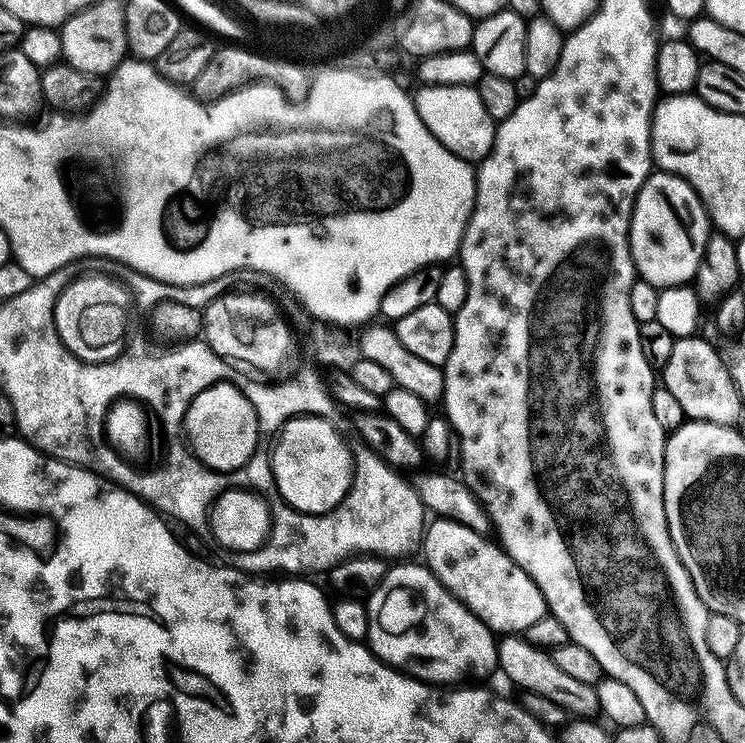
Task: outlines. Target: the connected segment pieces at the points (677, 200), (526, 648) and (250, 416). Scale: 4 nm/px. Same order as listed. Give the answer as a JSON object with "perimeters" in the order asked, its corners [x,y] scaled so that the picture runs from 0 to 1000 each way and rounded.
{"perimeters":[[[[877,229],[871,231],[870,238],[864,241],[864,248],[854,257],[854,271],[848,275],[848,296],[843,300],[843,330],[846,331],[846,342],[848,351],[854,359],[855,373],[867,380],[872,380],[879,388],[898,388],[906,382],[923,382],[934,369],[934,357],[940,351],[940,343],[945,338],[945,332],[950,326],[953,316],[953,297],[950,288],[946,285],[942,272],[937,266],[937,261],[929,254],[921,244],[907,236],[905,231],[893,231],[890,229]]],[[[682,853],[667,865],[666,892],[670,903],[677,903],[677,910],[687,921],[694,921],[694,927],[717,934],[728,934],[728,939],[738,939],[749,950],[757,953],[758,960],[773,966],[795,966],[805,958],[805,946],[799,925],[787,918],[774,915],[757,906],[744,892],[740,876],[729,878],[718,872],[719,867],[713,861],[703,860],[698,853]]],[[[293,513],[278,521],[259,544],[244,575],[244,584],[255,590],[255,600],[263,603],[266,616],[303,638],[315,637],[319,627],[332,624],[344,602],[348,602],[346,590],[352,587],[344,548],[322,520],[319,522],[307,514]]]]}

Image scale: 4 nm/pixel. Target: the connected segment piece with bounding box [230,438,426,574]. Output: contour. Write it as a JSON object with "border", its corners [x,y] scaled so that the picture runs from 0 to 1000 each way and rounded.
{"border":[[[478,590],[471,594],[470,598],[472,610],[472,651],[468,654],[467,662],[464,662],[463,669],[459,670],[456,676],[451,678],[448,684],[442,684],[439,686],[430,686],[420,692],[413,686],[404,686],[400,684],[392,684],[380,670],[372,672],[373,676],[364,677],[364,705],[362,713],[360,716],[360,724],[349,738],[341,739],[338,743],[319,743],[313,742],[309,751],[311,751],[310,758],[315,763],[321,764],[323,770],[332,770],[334,773],[419,773],[413,770],[430,770],[430,773],[439,771],[442,764],[454,762],[454,756],[460,754],[468,754],[471,748],[482,748],[485,746],[498,746],[501,748],[507,748],[511,751],[522,751],[521,748],[532,748],[526,751],[548,751],[553,742],[562,739],[565,736],[569,724],[569,712],[572,709],[572,685],[569,677],[561,670],[557,657],[552,655],[546,645],[541,646],[538,637],[533,634],[530,629],[515,619],[510,612],[503,608],[499,603],[495,603],[487,592]]]}

